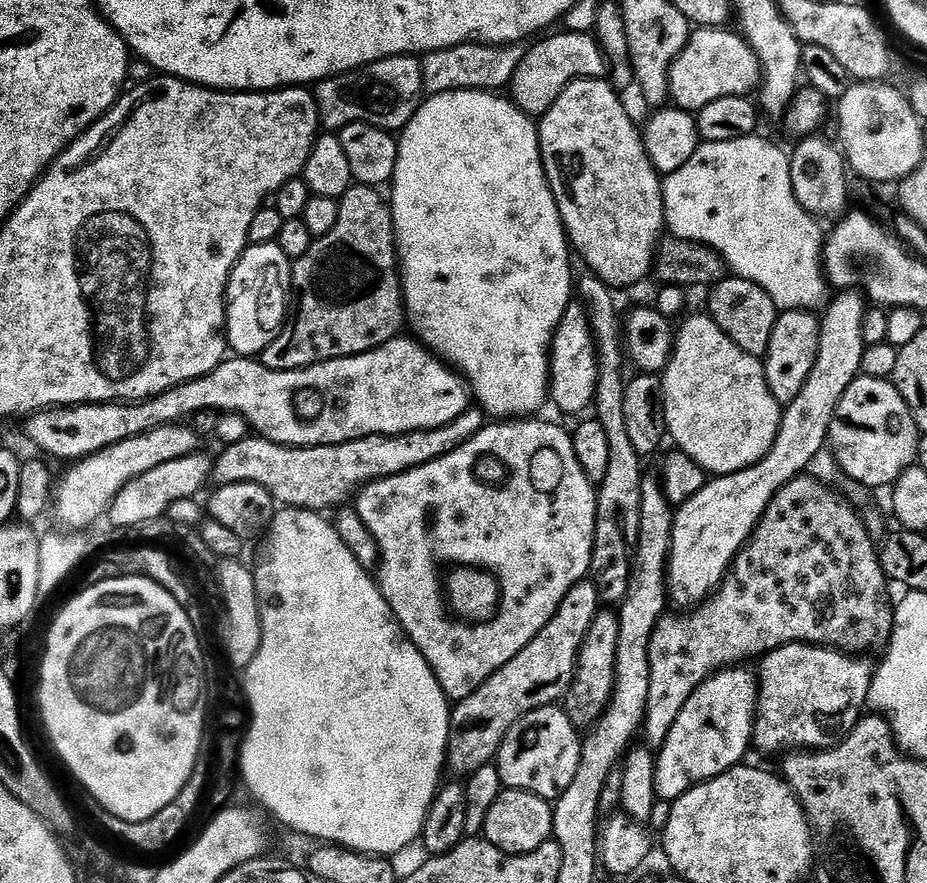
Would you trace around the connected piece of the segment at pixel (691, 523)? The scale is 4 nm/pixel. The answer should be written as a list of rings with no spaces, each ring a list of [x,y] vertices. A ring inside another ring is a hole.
[[[840,290],[827,301],[823,309],[824,316],[819,317],[820,337],[818,338],[818,358],[814,358],[814,370],[810,370],[810,378],[806,378],[806,386],[798,390],[798,398],[783,409],[780,417],[780,429],[774,438],[774,446],[754,466],[736,472],[732,476],[718,476],[709,479],[690,502],[679,505],[672,517],[672,551],[668,556],[667,595],[687,606],[699,605],[719,587],[724,575],[736,561],[737,554],[744,549],[752,531],[758,526],[762,514],[766,514],[766,506],[795,476],[803,476],[816,460],[820,451],[825,451],[832,431],[832,419],[838,410],[838,402],[842,402],[842,394],[857,376],[861,375],[863,352],[866,347],[862,338],[862,322],[866,311],[866,300],[859,291]]]

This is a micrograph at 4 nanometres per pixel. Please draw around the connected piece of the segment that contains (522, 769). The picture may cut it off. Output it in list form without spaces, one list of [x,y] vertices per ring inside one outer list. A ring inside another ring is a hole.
[[[549,706],[539,708],[530,714],[526,714],[506,734],[506,738],[500,747],[500,754],[494,763],[500,770],[500,782],[505,789],[517,788],[523,792],[529,792],[535,796],[542,797],[543,800],[555,802],[561,794],[570,786],[570,782],[577,773],[582,736],[567,712],[560,706]]]

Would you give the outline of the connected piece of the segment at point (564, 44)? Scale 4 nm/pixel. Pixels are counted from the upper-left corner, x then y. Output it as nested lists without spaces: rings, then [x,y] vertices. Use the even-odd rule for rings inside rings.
[[[561,30],[557,36],[547,36],[537,39],[533,48],[521,55],[510,85],[512,103],[533,118],[543,118],[575,80],[599,80],[606,72],[604,54],[595,35]]]

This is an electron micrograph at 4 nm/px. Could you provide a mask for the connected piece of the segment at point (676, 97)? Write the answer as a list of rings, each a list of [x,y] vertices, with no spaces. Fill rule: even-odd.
[[[724,26],[697,27],[688,37],[682,54],[678,54],[672,64],[668,79],[668,95],[675,107],[695,114],[710,106],[710,102],[718,102],[718,98],[748,96],[757,91],[762,80],[760,59],[743,35],[728,30]]]

